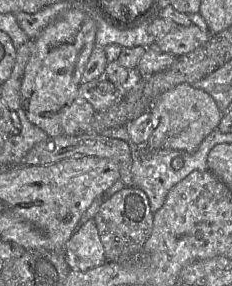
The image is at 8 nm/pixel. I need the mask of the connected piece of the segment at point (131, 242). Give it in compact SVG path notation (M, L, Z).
M130 186L122 188L106 199L93 220L109 262L126 260L142 251L153 226L153 214L147 195L141 189Z

